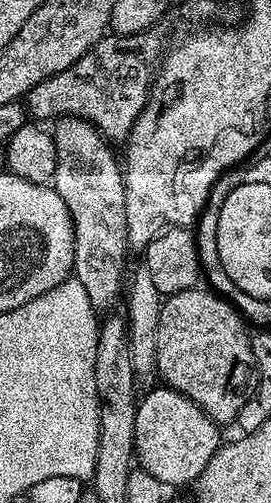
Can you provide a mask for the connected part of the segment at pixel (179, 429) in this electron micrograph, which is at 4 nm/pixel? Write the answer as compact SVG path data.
M154 386L145 393L146 397L138 400L138 409L136 410L136 434L134 435L134 455L137 463L152 478L160 478L160 482L167 486L173 484L193 485L198 479L198 475L212 462L212 454L220 447L218 440L219 425L215 424L196 402L192 402L184 394L180 394L175 388L165 386Z

